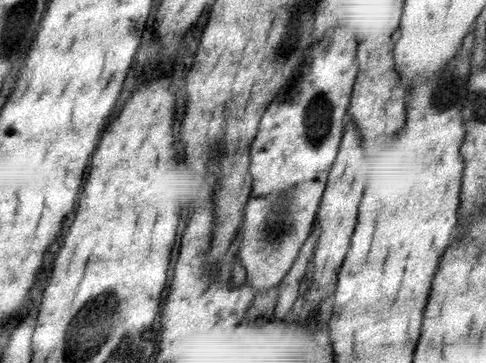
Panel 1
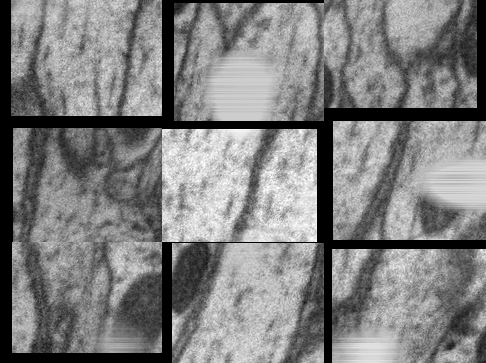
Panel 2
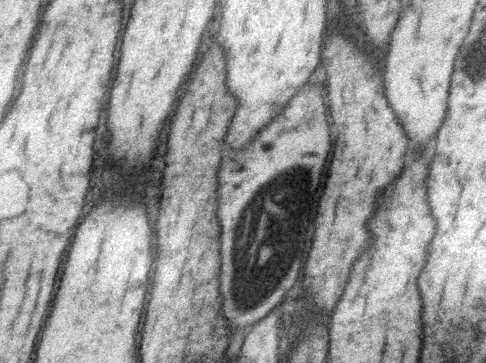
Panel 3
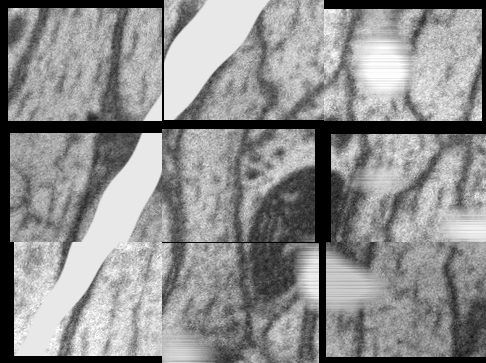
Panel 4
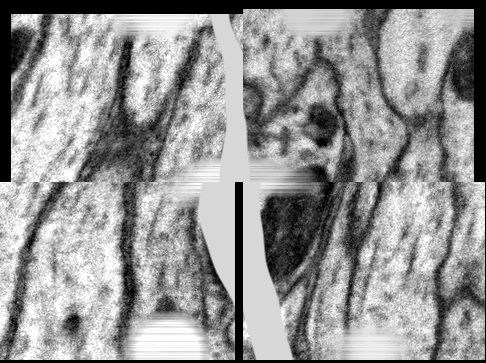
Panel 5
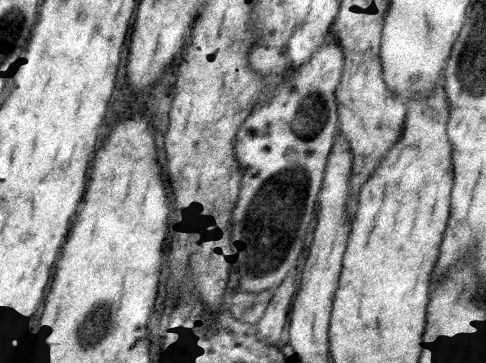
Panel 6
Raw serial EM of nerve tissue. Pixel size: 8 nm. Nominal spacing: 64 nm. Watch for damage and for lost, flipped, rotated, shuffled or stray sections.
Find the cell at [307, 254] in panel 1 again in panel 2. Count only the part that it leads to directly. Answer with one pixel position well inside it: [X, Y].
[155, 164]

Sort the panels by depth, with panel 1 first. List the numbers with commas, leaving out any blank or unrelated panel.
1, 2, 6, 5, 4, 3

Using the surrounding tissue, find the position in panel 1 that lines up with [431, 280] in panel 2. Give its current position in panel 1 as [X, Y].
[259, 49]

